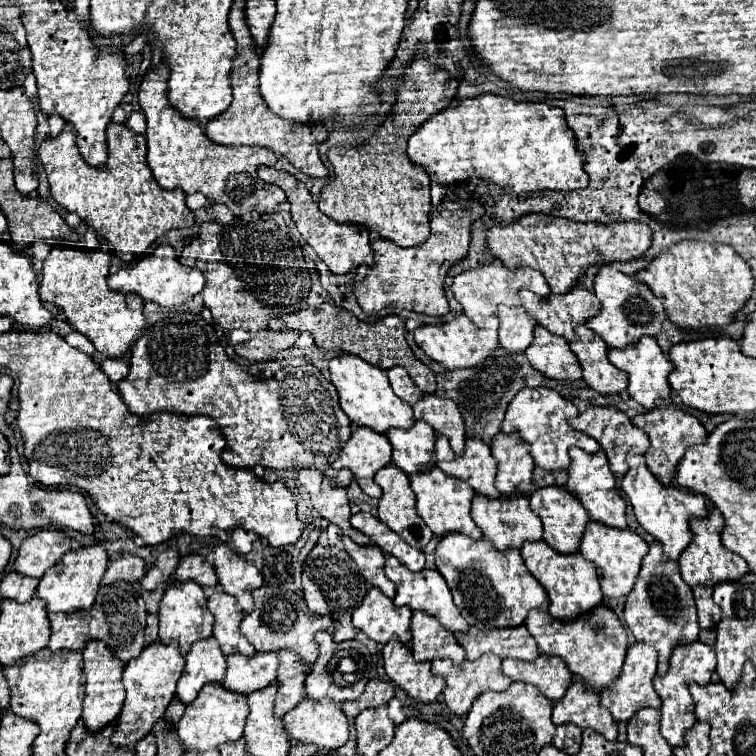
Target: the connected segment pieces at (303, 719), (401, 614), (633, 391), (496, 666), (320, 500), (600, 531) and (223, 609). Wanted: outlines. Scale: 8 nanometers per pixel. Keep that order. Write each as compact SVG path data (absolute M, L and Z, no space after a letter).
M302 700L282 720L292 742L340 748L348 740L348 720L332 700Z
M370 588L368 594L364 596L362 604L354 610L352 622L354 622L354 626L360 628L370 640L374 640L374 642L378 642L378 644L386 644L386 642L392 640L392 638L398 638L402 644L408 644L410 638L412 638L412 634L410 634L410 630L408 630L408 626L410 626L410 616L412 616L412 610L410 610L408 606L396 608L396 606L392 604L392 600L386 598L378 588Z
M642 336L642 340L638 340L636 344L630 344L624 350L614 350L610 348L608 352L610 362L614 362L616 368L624 370L628 374L628 394L630 398L634 398L644 410L652 410L656 408L658 400L670 400L670 384L668 384L668 374L672 372L672 362L662 354L656 338L650 336Z
M484 654L480 656L478 660L470 662L470 660L464 660L462 664L452 664L448 658L440 658L440 660L434 660L432 662L432 672L434 674L440 674L444 680L446 680L446 688L444 688L444 702L448 706L448 710L456 716L464 716L468 714L474 698L480 694L480 692L486 692L486 690L494 690L494 692L502 692L506 690L512 680L508 676L502 676L502 668L500 668L500 658L494 656L494 654Z
M300 470L298 472L300 484L306 488L312 506L320 512L320 516L340 528L344 528L344 534L348 534L356 544L370 544L370 538L350 526L350 506L346 500L346 490L332 486L326 476L322 476L318 470Z
M588 522L588 528L586 528L582 544L580 544L580 554L586 560L596 564L604 596L606 598L624 598L634 588L642 558L648 554L648 544L632 530L614 530L610 526L602 526L598 522Z
M214 592L208 598L208 610L214 614L214 632L212 636L220 644L220 650L224 656L228 654L244 654L244 656L254 656L256 650L254 646L240 634L238 624L244 618L240 612L236 598L226 594L226 592Z

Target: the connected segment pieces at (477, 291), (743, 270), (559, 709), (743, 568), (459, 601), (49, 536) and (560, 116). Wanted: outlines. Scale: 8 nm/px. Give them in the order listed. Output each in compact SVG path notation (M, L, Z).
M488 264L488 266L482 266L482 268L476 268L476 270L466 270L464 274L458 274L456 278L454 278L454 284L452 284L452 292L454 292L454 298L462 304L462 308L464 308L464 314L472 320L472 322L478 322L478 320L484 320L484 326L482 328L486 328L486 326L490 326L490 324L494 324L494 318L498 320L498 328L499 328L499 318L498 318L498 310L496 312L496 308L500 306L500 304L506 304L506 306L520 306L522 304L522 300L520 300L520 296L518 296L518 292L520 290L530 290L532 294L536 294L536 296L540 296L540 298L546 298L546 296L550 296L550 294L554 294L551 292L544 276L534 270L532 268L522 268L522 270L508 270L508 268L504 268L504 266L494 266L494 264Z
M684 240L662 250L662 254L648 268L640 270L636 278L662 300L668 318L678 328L690 330L732 324L736 312L742 310L754 288L750 266L734 252L734 248L694 240Z
M574 682L552 710L554 724L576 724L578 728L600 732L606 740L616 740L618 728L612 714L600 706L600 694Z
M712 510L706 518L696 518L690 520L690 528L694 528L694 538L688 544L688 548L680 554L680 574L684 578L684 582L692 588L694 598L696 598L696 608L698 608L698 624L700 628L710 628L714 630L722 618L722 610L712 602L712 590L716 584L720 582L734 582L740 580L742 576L746 576L748 572L748 564L746 560L742 560L738 554L728 552L722 542L720 542L720 534L722 534L722 514L718 510Z
M450 532L440 540L434 554L436 554L436 568L446 578L446 582L448 582L448 586L452 590L452 596L454 596L454 604L458 606L460 614L466 618L466 622L470 626L476 626L476 628L520 626L526 620L530 610L534 610L534 608L542 610L542 612L548 610L546 590L540 586L540 582L534 576L530 576L530 572L526 570L524 560L522 560L518 550L500 552L500 550L492 548L490 540L486 540L486 538L472 540L468 536Z
M40 530L22 542L14 560L14 570L24 576L42 578L68 550L70 538L62 530Z
M480 94L478 98L470 98L460 102L458 106L448 106L446 110L442 110L440 114L432 116L430 120L426 120L408 140L408 158L412 164L426 168L428 176L432 180L438 180L440 186L444 188L458 188L462 184L466 184L470 178L480 178L486 182L496 184L498 188L502 188L508 194L524 194L524 192L536 192L536 190L576 190L576 188L586 188L588 186L588 174L582 168L582 156L576 150L576 138L572 134L572 130L566 126L564 122L564 110L562 108L552 108L544 102L514 102L510 98L502 98L502 96L492 96L492 94Z

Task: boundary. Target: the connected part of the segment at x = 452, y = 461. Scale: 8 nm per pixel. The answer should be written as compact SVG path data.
M446 436L436 438L436 466L462 482L468 482L476 494L486 498L500 498L500 492L494 488L496 460L482 440L468 438L466 450L462 456L456 456L446 440Z

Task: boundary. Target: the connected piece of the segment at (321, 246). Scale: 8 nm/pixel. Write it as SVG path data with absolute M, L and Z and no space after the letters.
M266 166L258 168L258 174L260 174L262 180L272 182L286 192L286 198L290 202L292 220L294 220L298 232L314 248L318 258L328 266L328 270L332 274L348 274L348 272L354 272L362 264L374 266L374 254L372 254L372 248L370 248L370 234L368 234L366 228L350 226L350 224L338 224L332 218L324 216L318 210L316 202L312 200L308 188L298 178L294 178L292 174L284 172L284 170L276 170L276 168L266 168Z

